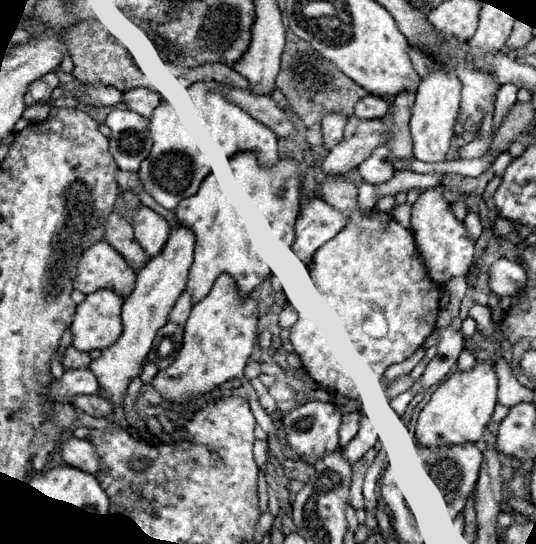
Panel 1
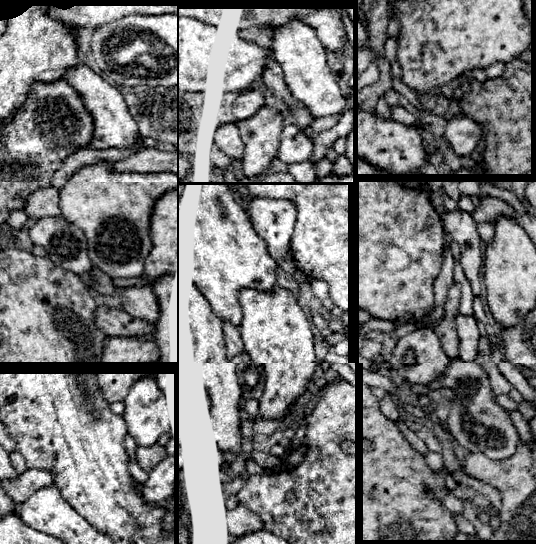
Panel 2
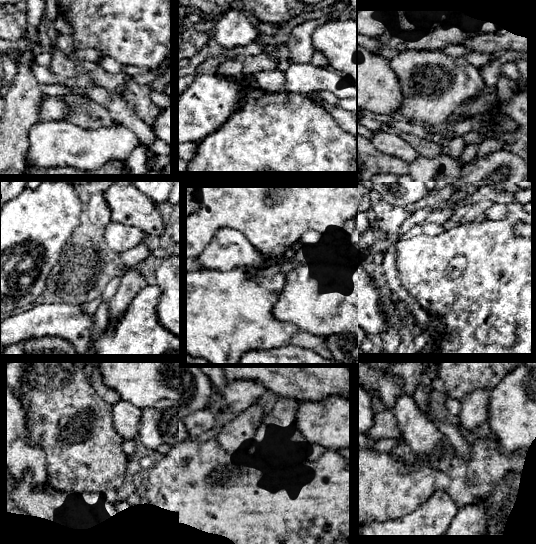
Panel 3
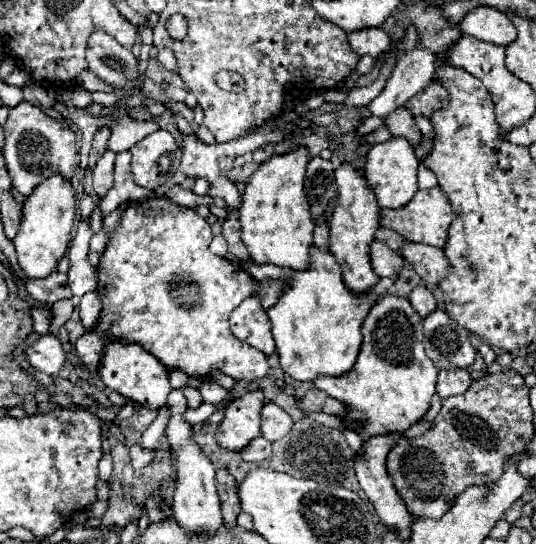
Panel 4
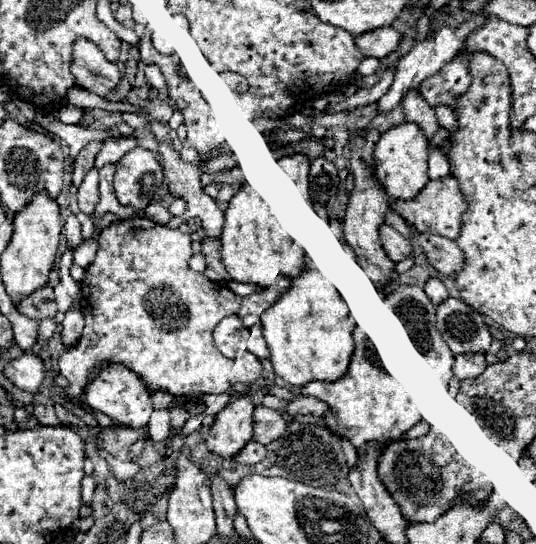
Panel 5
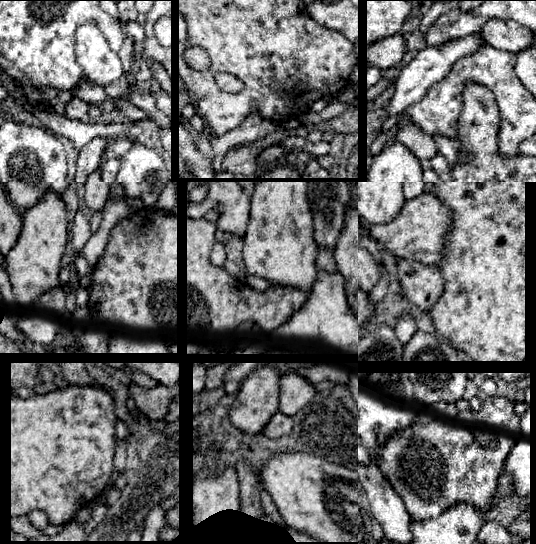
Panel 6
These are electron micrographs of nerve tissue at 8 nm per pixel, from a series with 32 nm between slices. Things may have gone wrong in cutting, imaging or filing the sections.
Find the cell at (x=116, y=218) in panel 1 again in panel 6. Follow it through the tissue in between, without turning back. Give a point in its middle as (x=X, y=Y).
(x=422, y=283)

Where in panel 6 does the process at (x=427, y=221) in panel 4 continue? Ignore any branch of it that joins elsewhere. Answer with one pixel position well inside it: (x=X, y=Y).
(x=419, y=230)

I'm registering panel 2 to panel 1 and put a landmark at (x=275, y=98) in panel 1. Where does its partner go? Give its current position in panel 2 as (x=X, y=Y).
(x=152, y=147)

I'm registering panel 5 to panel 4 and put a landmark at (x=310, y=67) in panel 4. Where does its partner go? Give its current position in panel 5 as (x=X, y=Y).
(x=312, y=69)

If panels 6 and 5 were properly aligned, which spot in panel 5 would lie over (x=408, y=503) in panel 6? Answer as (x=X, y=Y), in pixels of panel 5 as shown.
(x=405, y=510)

